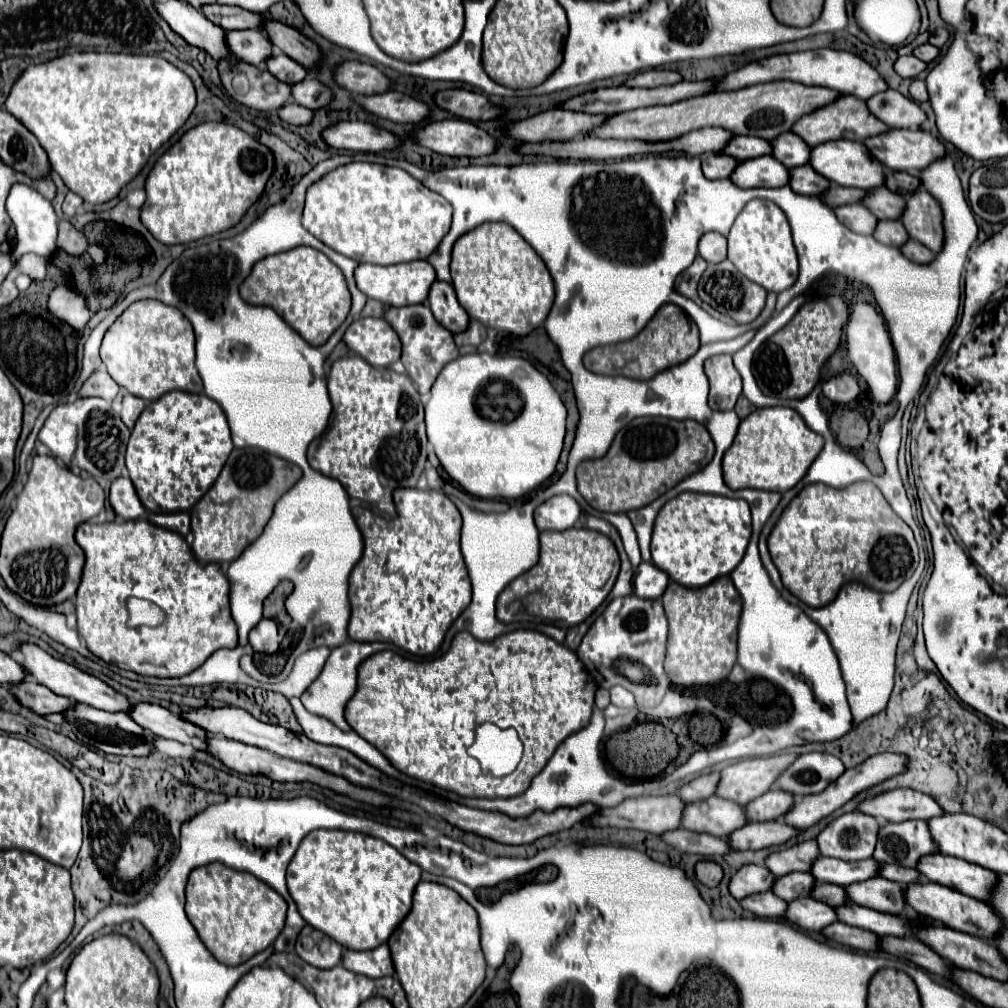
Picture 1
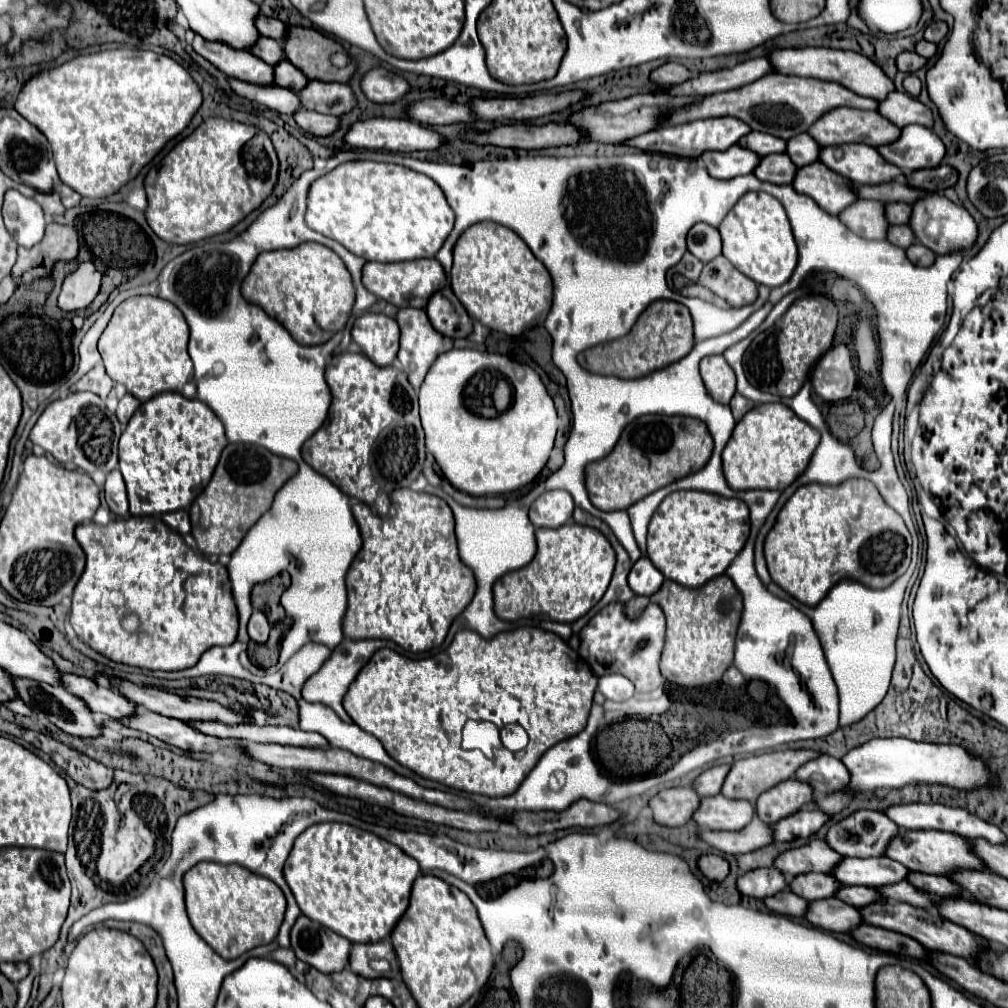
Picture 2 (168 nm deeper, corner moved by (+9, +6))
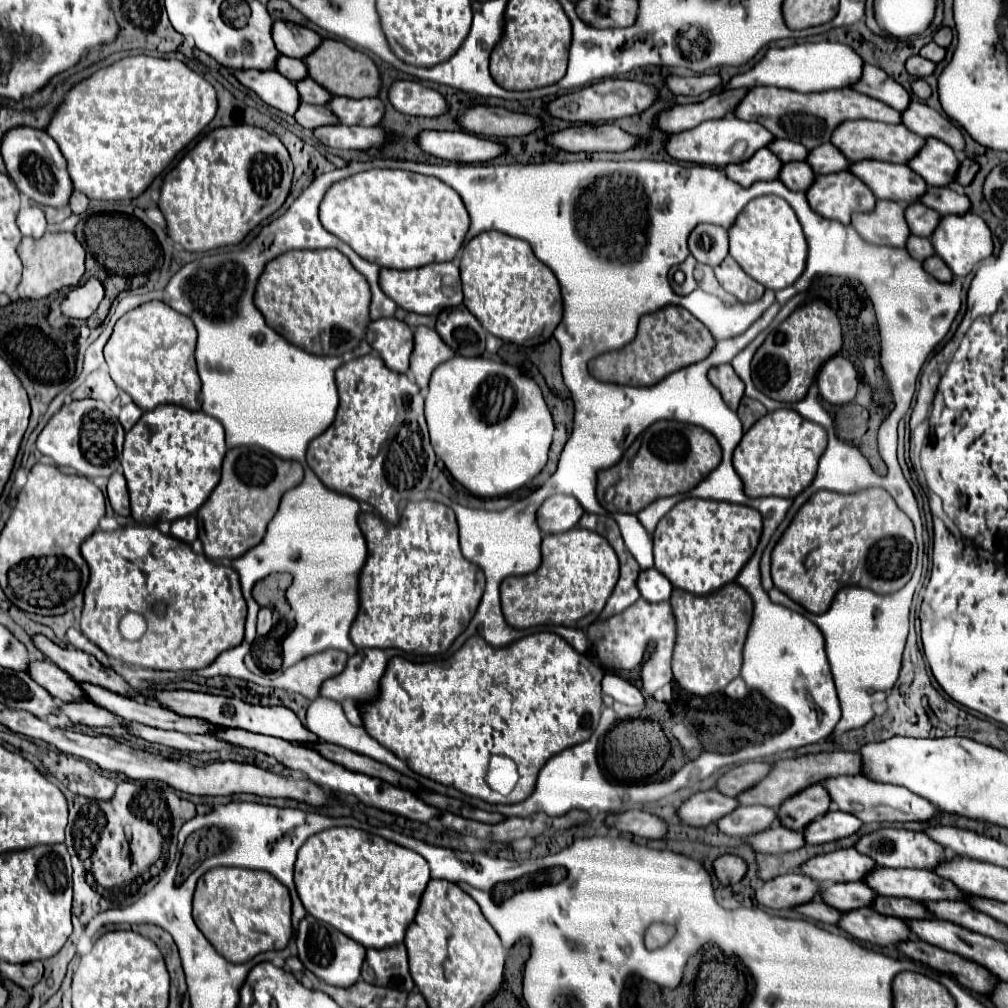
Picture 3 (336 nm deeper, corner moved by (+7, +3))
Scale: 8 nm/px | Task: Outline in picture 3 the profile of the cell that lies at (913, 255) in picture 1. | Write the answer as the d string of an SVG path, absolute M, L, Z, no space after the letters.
M937 256L925 258L925 260L923 260L923 268L925 268L933 278L937 278L939 282L951 282L951 278L953 278L951 270L949 270L949 268L945 266L945 262L941 262L941 258L937 258Z

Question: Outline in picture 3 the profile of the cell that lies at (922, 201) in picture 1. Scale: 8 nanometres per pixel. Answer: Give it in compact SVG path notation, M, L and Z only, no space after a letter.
M965 212L965 214L949 214L943 216L937 224L937 228L931 234L931 244L935 248L935 254L939 258L943 258L943 262L953 270L955 276L965 278L973 266L977 262L981 262L983 258L989 258L993 252L993 242L991 242L991 230L987 228L987 224L973 212Z

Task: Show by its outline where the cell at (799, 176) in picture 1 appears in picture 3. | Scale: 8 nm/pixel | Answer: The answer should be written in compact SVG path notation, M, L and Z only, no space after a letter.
M847 170L815 176L805 194L817 214L843 224L849 224L855 212L869 212L875 206L873 192Z

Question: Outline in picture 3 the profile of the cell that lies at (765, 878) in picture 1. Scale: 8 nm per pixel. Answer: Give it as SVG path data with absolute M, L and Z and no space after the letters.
M785 874L773 880L767 880L757 892L755 898L761 906L781 910L793 908L797 904L809 902L817 896L819 888L813 884L811 878L803 874Z

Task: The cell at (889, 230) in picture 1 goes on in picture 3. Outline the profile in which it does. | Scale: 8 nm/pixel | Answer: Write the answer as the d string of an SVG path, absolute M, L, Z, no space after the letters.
M909 236L907 238L907 252L913 256L913 258L917 258L917 260L925 260L925 256L933 256L935 254L935 250L933 250L933 246L931 246L931 242L929 242L929 238L923 238L923 236Z

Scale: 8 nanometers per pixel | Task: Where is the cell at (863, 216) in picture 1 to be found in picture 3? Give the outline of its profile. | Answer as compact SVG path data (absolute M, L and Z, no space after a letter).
M877 200L871 212L853 214L851 226L857 234L871 244L883 246L905 246L909 228L903 216L903 204L893 200Z

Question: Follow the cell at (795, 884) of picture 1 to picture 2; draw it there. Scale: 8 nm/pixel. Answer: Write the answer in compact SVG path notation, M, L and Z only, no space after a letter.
M805 873L805 875L797 875L789 883L789 887L807 901L819 901L819 899L835 897L835 891L841 887L841 883L827 873Z

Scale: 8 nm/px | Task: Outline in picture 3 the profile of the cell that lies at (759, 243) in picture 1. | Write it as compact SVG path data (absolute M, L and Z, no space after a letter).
M779 196L753 198L729 228L729 254L753 280L769 290L791 286L805 270L807 242L793 208Z

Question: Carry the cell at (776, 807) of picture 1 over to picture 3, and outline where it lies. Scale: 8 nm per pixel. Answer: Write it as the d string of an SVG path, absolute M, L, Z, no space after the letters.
M811 784L805 790L789 796L777 808L777 820L781 826L801 832L809 822L823 816L829 810L829 794L821 784Z

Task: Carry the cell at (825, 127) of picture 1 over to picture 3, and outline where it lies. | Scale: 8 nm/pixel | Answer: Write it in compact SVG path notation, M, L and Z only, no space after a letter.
M845 120L837 130L831 134L831 144L845 154L849 162L859 162L859 160L885 160L885 162L897 162L897 164L907 164L913 154L917 154L923 146L923 138L909 132L903 124L885 124L885 122L875 122L875 120Z

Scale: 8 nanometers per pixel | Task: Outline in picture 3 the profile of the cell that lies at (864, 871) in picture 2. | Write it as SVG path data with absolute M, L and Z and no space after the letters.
M875 868L863 882L879 896L899 896L919 902L927 900L963 900L965 892L929 870L913 868Z

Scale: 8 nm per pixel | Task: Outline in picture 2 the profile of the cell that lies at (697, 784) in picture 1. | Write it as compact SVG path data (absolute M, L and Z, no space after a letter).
M715 765L705 769L693 783L693 789L701 795L701 797L711 797L711 795L719 795L723 781L729 773L731 765Z

